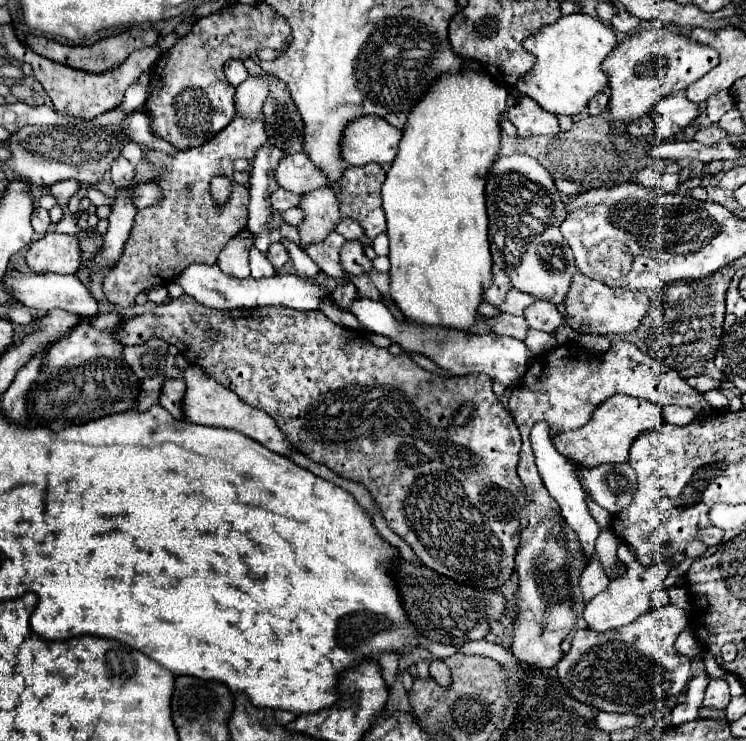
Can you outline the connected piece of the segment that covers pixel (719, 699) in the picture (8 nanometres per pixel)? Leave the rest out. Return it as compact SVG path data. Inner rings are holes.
M718 678L712 680L708 690L706 690L706 698L704 698L704 706L712 708L712 710L724 710L730 702L730 692L728 692L728 684Z

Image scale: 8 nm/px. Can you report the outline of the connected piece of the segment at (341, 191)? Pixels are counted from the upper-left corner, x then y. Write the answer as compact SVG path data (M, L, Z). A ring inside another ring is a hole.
M368 164L368 166L350 166L344 170L342 180L338 180L338 202L340 202L340 216L348 216L358 220L362 226L364 234L374 240L378 234L386 232L386 220L384 220L384 210L382 210L382 200L380 200L380 188L384 184L386 172L382 170L380 164Z

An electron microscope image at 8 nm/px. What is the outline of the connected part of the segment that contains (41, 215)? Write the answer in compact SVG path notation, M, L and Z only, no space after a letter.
M36 208L34 216L32 216L32 226L34 226L34 232L36 232L36 234L46 234L46 232L48 232L48 226L50 226L48 210Z

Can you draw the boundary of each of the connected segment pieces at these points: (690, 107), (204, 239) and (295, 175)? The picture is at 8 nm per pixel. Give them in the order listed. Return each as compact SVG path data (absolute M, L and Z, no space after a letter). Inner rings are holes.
M672 92L658 100L658 106L652 108L650 116L656 124L654 138L668 140L698 116L698 104L690 102L684 92Z
M236 116L220 134L198 148L178 150L174 156L158 150L148 150L150 160L166 164L166 172L154 180L162 188L162 198L156 206L136 212L134 226L124 244L124 252L102 282L102 290L108 302L128 308L134 304L134 298L140 292L148 292L156 286L168 286L174 276L182 272L182 268L194 262L216 264L216 258L226 242L242 228L246 228L248 188L234 182L234 192L230 202L224 206L224 212L214 214L216 208L210 196L210 178L214 174L222 174L232 180L234 162L238 158L254 160L262 144L266 144L262 118L244 120L242 116Z
M300 152L280 160L276 182L294 194L306 194L314 188L322 188L322 184L326 184L326 174L304 152Z

